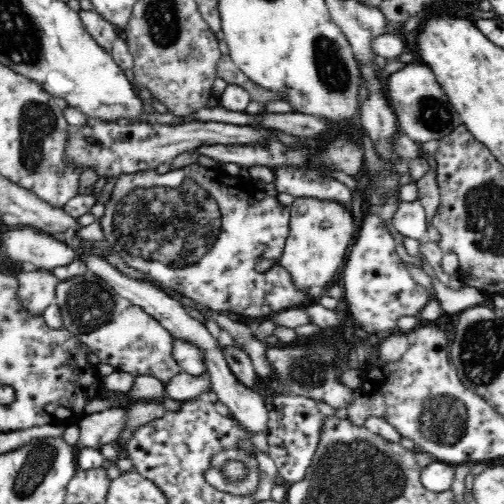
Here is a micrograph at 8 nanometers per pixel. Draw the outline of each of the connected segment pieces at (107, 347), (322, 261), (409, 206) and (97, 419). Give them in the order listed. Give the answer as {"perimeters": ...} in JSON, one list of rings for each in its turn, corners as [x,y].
{"perimeters":[[[[86,270],[78,276],[59,281],[55,293],[63,327],[96,354],[100,363],[134,376],[148,374],[165,385],[171,377],[181,373],[180,365],[173,357],[172,333],[142,307],[113,292],[111,286],[93,272]]],[[[296,198],[290,206],[289,238],[279,264],[290,273],[298,292],[308,294],[310,288],[331,286],[334,276],[346,262],[348,246],[354,238],[354,216],[347,206],[335,200]]],[[[399,202],[398,210],[392,218],[394,228],[401,235],[421,241],[427,234],[425,209],[420,202]]],[[[112,407],[88,414],[76,424],[80,429],[80,435],[74,447],[100,450],[104,444],[114,443],[120,438],[120,432],[124,430],[126,422],[128,417],[124,407]]]]}

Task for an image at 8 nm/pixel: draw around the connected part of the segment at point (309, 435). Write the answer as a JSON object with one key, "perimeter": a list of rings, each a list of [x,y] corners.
{"perimeter":[[[278,395],[272,400],[273,409],[268,411],[266,437],[268,456],[274,461],[279,476],[287,484],[300,482],[312,464],[322,428],[324,416],[320,413],[316,401],[300,395]]]}

